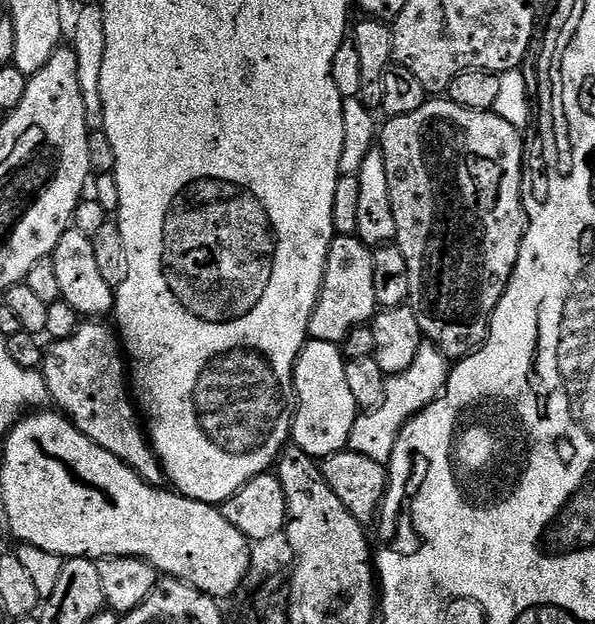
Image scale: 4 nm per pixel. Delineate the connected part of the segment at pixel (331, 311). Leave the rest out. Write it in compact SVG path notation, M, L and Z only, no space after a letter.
M335 235L330 243L330 252L326 262L326 272L322 288L318 294L318 304L310 318L310 339L319 339L329 343L341 344L352 333L352 329L367 326L379 310L376 301L376 269L372 265L373 250L358 240L357 235Z

